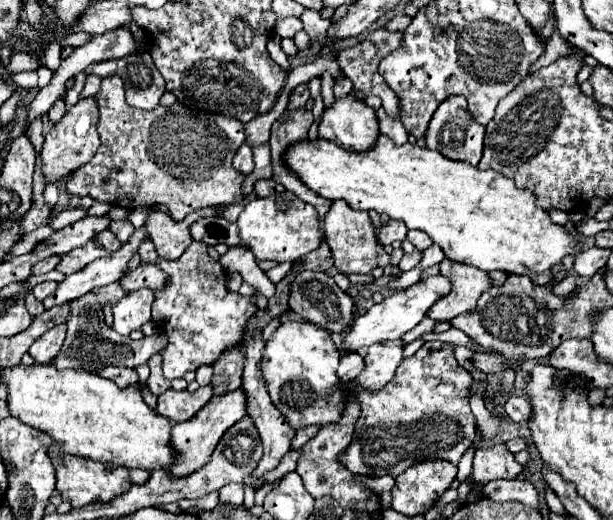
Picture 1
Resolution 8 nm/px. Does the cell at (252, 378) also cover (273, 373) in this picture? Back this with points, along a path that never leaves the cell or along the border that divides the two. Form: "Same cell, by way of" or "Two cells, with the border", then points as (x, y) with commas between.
Two cells, with the border (265, 343), (261, 367), (270, 398), (274, 406), (281, 412), (281, 415), (284, 415), (288, 424), (291, 424), (291, 427), (297, 431)

